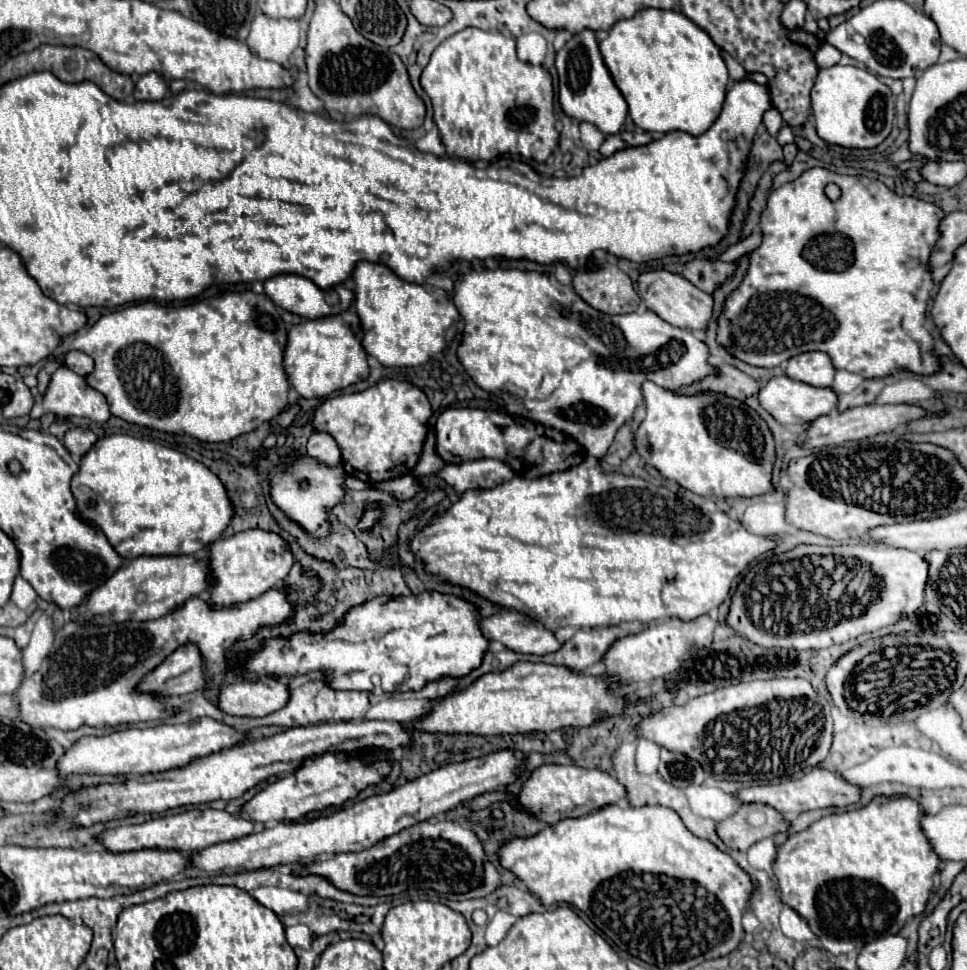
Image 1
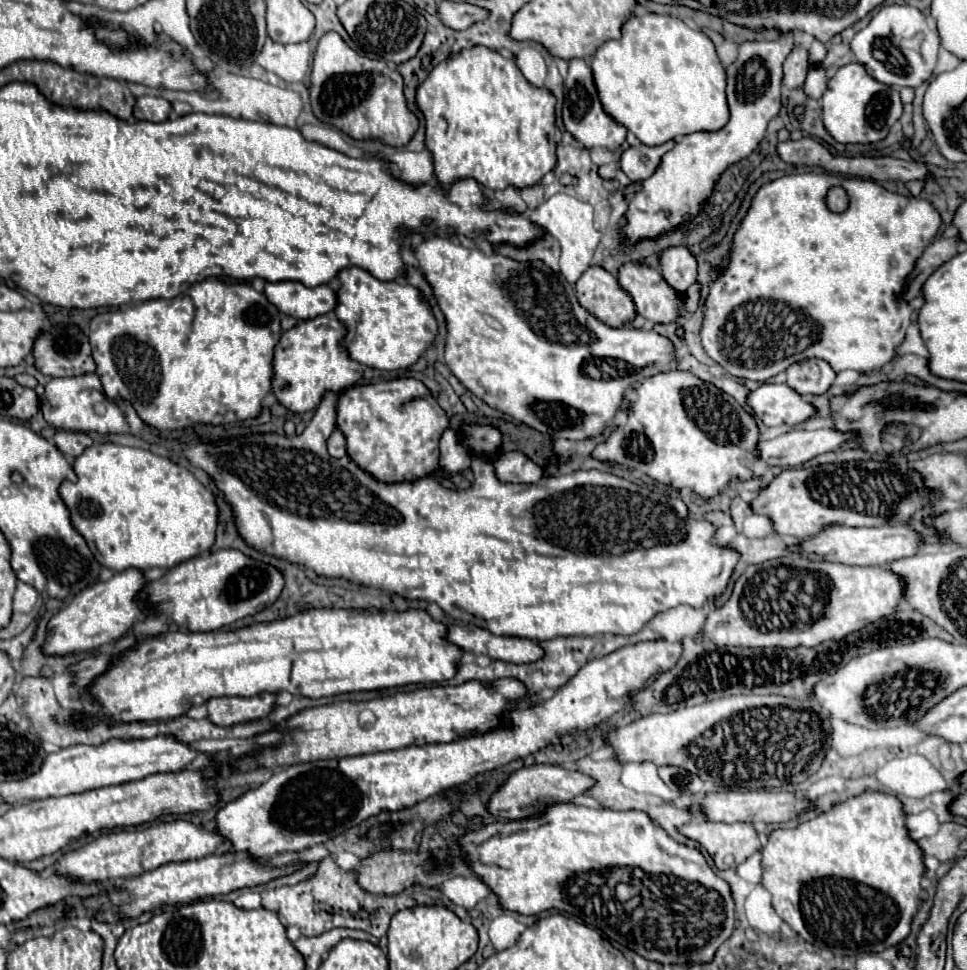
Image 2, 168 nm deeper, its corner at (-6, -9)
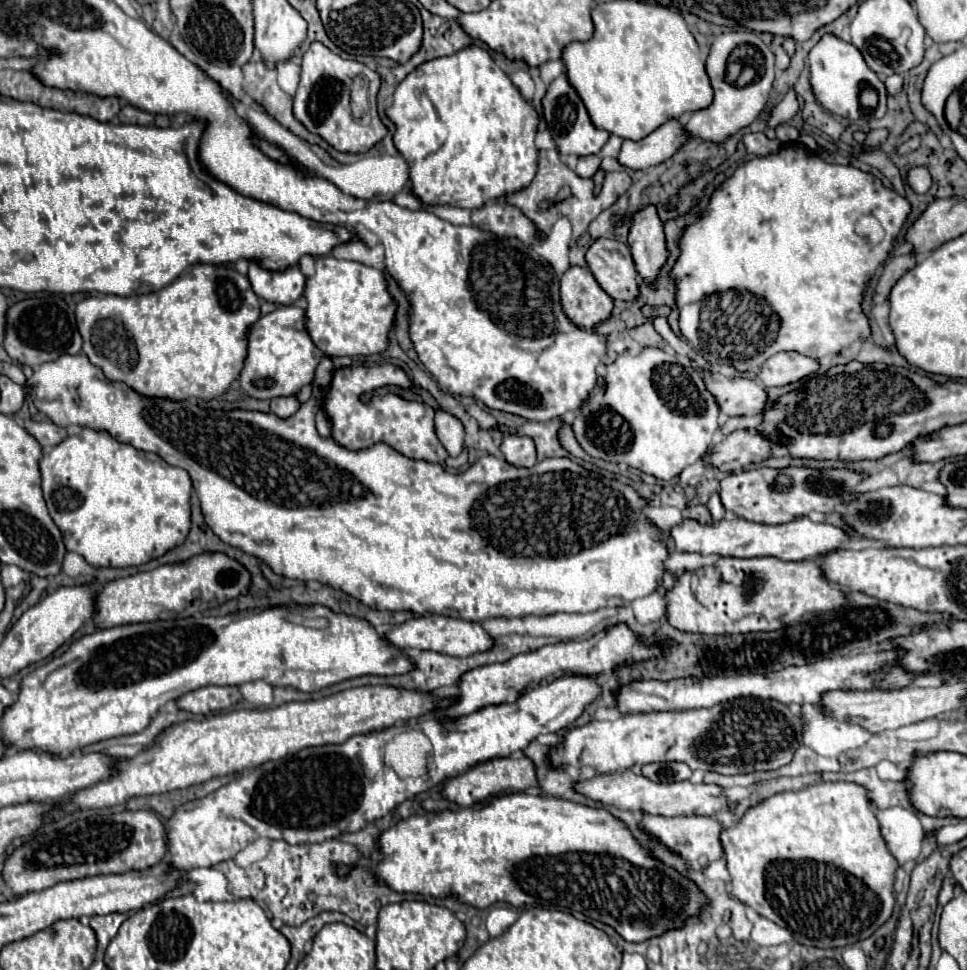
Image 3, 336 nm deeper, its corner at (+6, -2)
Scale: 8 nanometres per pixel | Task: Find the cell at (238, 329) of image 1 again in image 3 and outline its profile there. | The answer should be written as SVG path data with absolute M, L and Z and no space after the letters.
M205 263L189 267L177 281L155 293L133 297L91 295L75 309L77 327L83 337L83 353L107 379L127 383L133 391L139 391L139 395L171 401L183 401L187 397L211 401L225 395L243 371L247 331L251 331L251 323L255 323L259 315L259 297L251 291L251 283L245 275L239 275L231 265Z

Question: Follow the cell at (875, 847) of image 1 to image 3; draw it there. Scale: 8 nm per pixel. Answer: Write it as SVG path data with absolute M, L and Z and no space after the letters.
M839 781L839 783L817 783L817 785L811 785L811 787L807 787L803 791L795 791L795 793L779 793L779 795L773 795L771 799L759 803L757 807L749 809L737 827L723 829L723 833L721 833L721 843L725 849L727 867L731 873L731 895L737 897L739 901L743 901L745 905L753 907L759 915L771 919L779 927L791 929L795 941L799 941L801 945L807 945L807 947L821 947L821 949L847 947L847 945L853 945L857 941L871 937L893 913L893 907L895 907L893 883L895 883L895 871L899 869L899 861L887 849L887 843L881 835L877 817L869 805L871 805L871 799L867 797L865 787L861 787L857 783Z

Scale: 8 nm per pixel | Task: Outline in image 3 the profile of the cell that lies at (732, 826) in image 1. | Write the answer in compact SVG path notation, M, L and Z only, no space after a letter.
M645 815L641 819L641 827L655 835L661 843L665 843L671 851L677 851L683 859L689 861L691 869L701 871L707 863L723 857L723 845L719 843L719 835L723 825L713 817L663 817L663 815Z

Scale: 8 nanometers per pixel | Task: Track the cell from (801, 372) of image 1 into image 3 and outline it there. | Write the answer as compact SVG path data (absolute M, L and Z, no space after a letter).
M795 351L777 353L765 361L759 373L759 381L765 387L783 387L789 383L797 383L799 379L817 371L819 371L819 363L811 357L799 355Z

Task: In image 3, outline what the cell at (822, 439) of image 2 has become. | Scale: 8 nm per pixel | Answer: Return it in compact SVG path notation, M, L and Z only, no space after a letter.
M741 429L727 435L711 451L711 465L721 471L735 471L751 463L761 463L771 457L771 449L777 441L771 441L755 431Z

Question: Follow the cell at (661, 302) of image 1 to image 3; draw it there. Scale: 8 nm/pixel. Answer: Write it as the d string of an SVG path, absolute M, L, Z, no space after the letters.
M605 237L597 239L587 251L587 263L609 297L631 303L639 297L635 263L625 243Z

